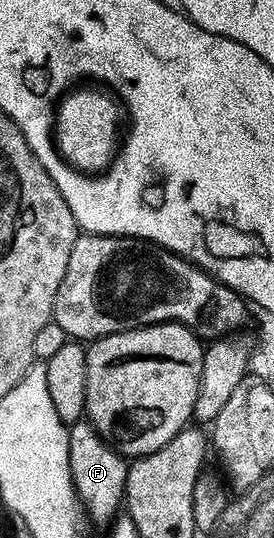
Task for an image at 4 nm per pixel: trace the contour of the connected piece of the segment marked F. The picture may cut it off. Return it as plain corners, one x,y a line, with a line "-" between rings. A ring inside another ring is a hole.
88,419
72,422
68,431
69,466
73,476
73,489
81,502
81,508
87,514
88,520
90,517
93,521
112,522
125,500
125,480
129,474
126,458
105,444
105,440
98,435

